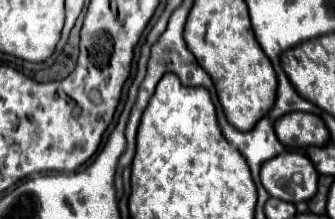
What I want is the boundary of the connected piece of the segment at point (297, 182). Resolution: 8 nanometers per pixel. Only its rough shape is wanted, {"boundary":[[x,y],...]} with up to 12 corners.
{"boundary":[[283,152],[261,168],[263,188],[285,202],[317,192],[303,152]]}

